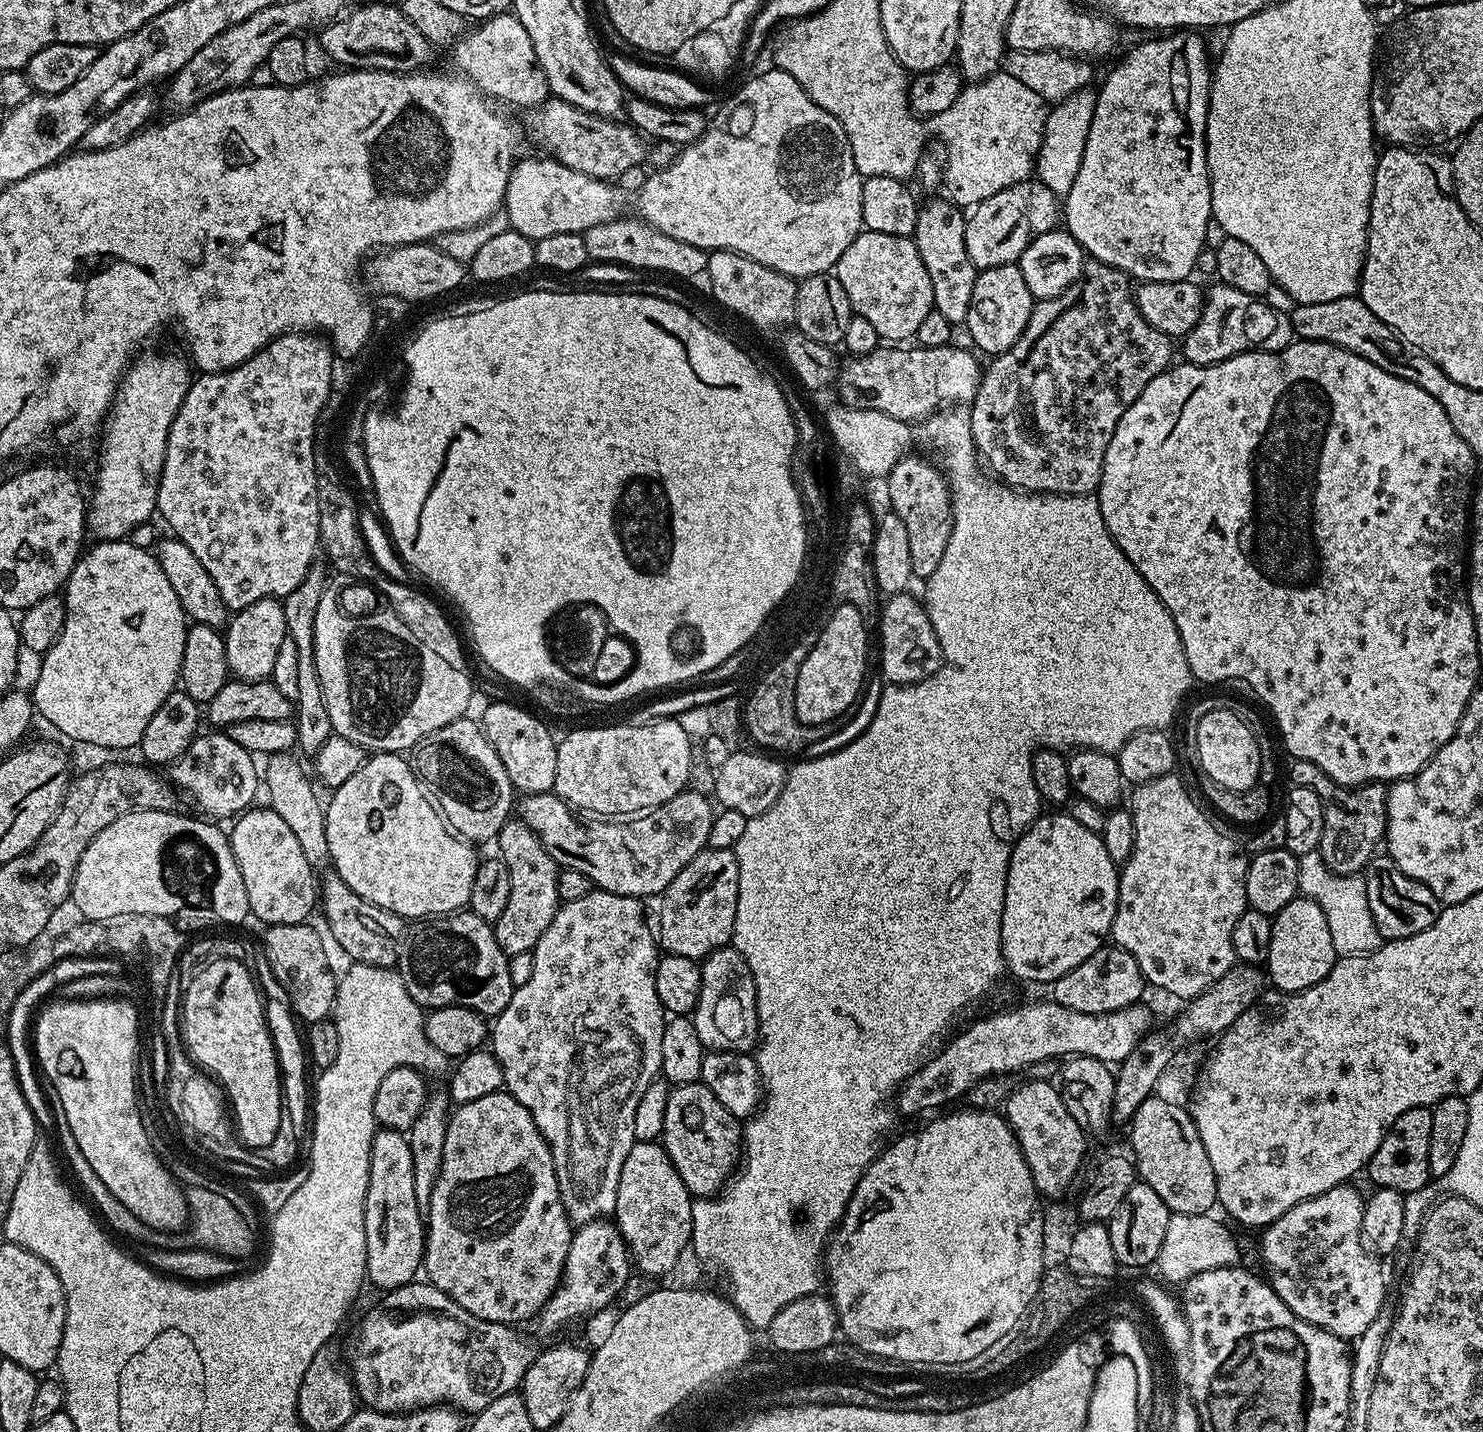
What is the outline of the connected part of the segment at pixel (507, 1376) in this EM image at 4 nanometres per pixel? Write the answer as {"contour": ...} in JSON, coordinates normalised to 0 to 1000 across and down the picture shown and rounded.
{"contour":[[[278,895],[270,899],[260,902],[257,905],[259,906],[257,906],[256,911],[252,911],[246,918],[245,922],[243,923],[243,928],[241,929],[240,934],[237,936],[236,960],[237,966],[240,969],[242,980],[245,983],[251,983],[254,986],[278,986],[280,983],[291,983],[293,980],[298,980],[304,982],[313,987],[322,987],[330,982],[334,977],[338,976],[339,974],[347,973],[350,970],[351,966],[353,964],[355,957],[359,953],[360,948],[363,946],[362,942],[359,942],[358,937],[355,934],[350,933],[348,931],[349,928],[346,925],[326,922],[320,918],[317,918],[317,915],[312,915],[312,912],[309,912],[309,909],[306,909],[306,906],[303,906],[300,902],[293,899],[292,897]]]}

